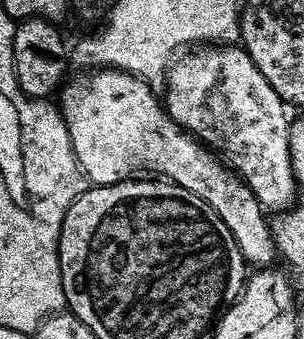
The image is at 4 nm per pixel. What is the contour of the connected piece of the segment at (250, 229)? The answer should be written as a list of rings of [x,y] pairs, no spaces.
[[[94,69],[89,73],[78,73],[74,80],[61,88],[62,103],[60,110],[62,119],[66,122],[68,137],[72,141],[74,156],[82,169],[83,176],[91,184],[103,187],[120,183],[131,178],[140,167],[148,167],[149,172],[159,173],[171,183],[178,183],[184,189],[196,193],[228,225],[242,258],[250,265],[270,265],[276,259],[274,250],[274,235],[270,232],[270,219],[257,197],[248,189],[246,182],[238,176],[215,152],[195,139],[189,131],[183,131],[166,112],[163,100],[156,96],[155,88],[149,82],[136,77],[127,71],[113,69]]]

